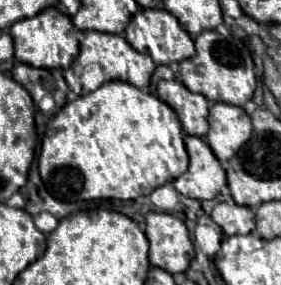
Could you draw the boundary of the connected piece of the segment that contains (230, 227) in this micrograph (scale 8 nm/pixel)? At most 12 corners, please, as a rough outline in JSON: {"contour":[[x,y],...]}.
{"contour":[[218,202],[212,220],[226,236],[250,234],[254,210]]}

